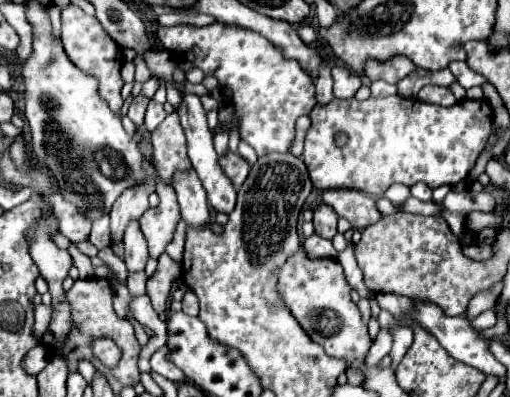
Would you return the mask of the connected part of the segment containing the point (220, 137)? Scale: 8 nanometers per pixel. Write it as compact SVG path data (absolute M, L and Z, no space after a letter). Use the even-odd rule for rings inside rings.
M218 132L214 135L216 135L213 137L215 150L219 156L223 156L228 149L229 134L227 132Z

